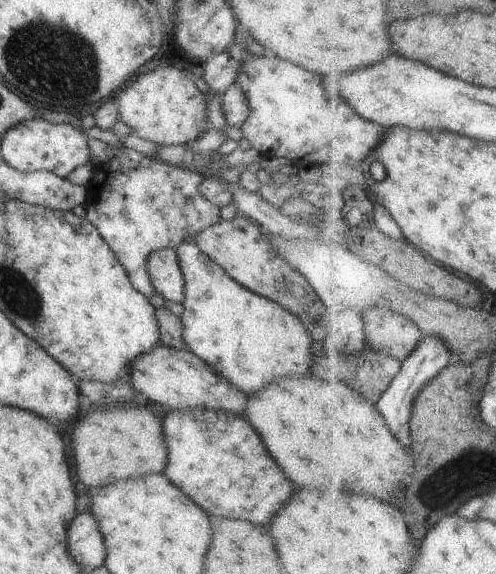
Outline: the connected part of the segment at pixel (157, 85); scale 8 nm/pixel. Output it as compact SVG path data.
M158 66L145 74L136 74L131 84L117 91L112 98L117 105L118 120L130 128L131 134L155 144L192 144L207 123L208 104L204 94L189 74L175 67Z

